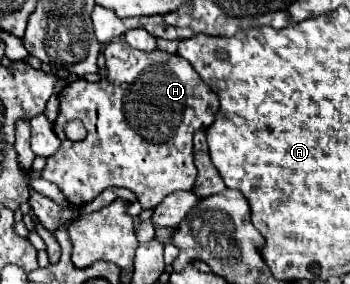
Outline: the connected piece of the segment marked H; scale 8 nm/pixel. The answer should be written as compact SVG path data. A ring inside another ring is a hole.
M122 38L106 44L103 54L106 59L106 76L100 82L74 80L60 92L60 112L54 122L54 132L60 138L60 148L52 154L40 172L44 180L56 184L66 200L74 206L84 206L92 202L100 192L110 186L126 188L134 192L136 200L144 210L156 208L162 198L172 192L192 190L196 178L196 166L192 156L192 136L196 130L208 128L214 122L218 110L218 96L198 78L192 64L176 54L162 50L140 52L128 46ZM68 120L82 120L86 128L86 138L80 142L70 142L64 136L64 124Z

